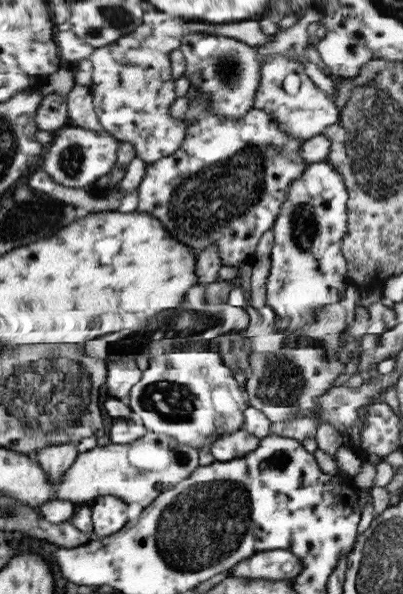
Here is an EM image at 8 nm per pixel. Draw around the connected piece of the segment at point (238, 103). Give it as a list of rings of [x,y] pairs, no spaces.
[[[199,32],[183,35],[178,49],[185,61],[184,78],[189,80],[191,88],[196,90],[198,95],[209,94],[206,110],[210,113],[205,112],[205,115],[219,114],[227,118],[241,118],[253,107],[255,91],[260,81],[260,66],[262,65],[262,56],[255,47],[231,37]]]

